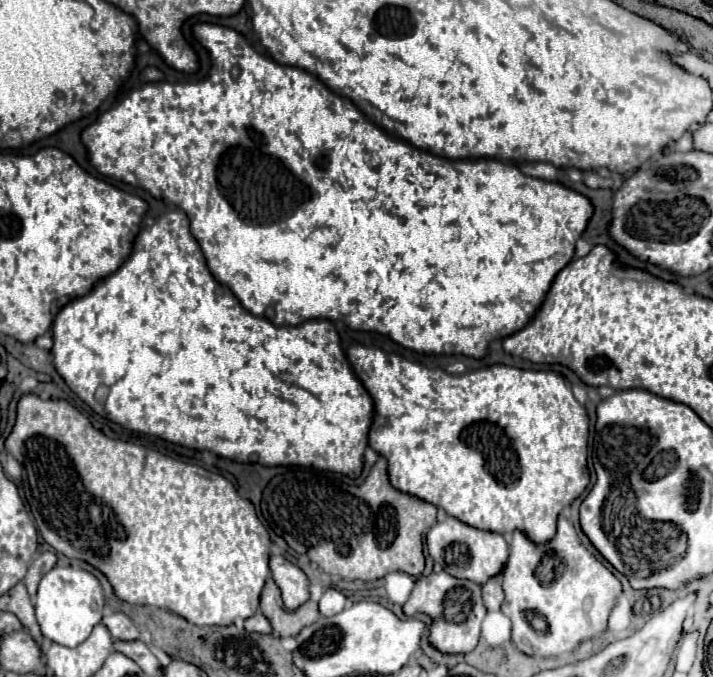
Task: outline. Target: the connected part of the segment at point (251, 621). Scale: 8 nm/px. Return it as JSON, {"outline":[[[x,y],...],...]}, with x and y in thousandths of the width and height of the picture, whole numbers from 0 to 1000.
{"outline":[[[360,904],[358,910],[352,910],[352,913],[344,916],[344,931],[349,931],[349,934],[366,934],[366,936],[383,934],[380,919],[366,904]]]}

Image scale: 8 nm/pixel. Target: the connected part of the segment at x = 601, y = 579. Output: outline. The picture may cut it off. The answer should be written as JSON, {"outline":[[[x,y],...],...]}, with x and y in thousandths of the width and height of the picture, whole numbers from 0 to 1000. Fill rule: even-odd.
{"outline":[[[784,762],[781,789],[764,804],[745,804],[728,783],[719,786],[717,815],[703,842],[708,886],[703,904],[717,916],[717,945],[742,969],[781,969],[801,963],[820,942],[829,942],[851,928],[851,910],[860,886],[871,877],[871,860],[835,827],[804,783],[804,774]],[[762,907],[767,934],[753,934],[742,910]]]}

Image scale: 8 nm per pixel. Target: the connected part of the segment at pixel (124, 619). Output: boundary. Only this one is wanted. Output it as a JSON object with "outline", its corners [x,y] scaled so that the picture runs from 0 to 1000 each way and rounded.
{"outline":[[[156,907],[144,916],[144,922],[153,928],[153,934],[161,945],[184,948],[184,945],[195,945],[195,939],[198,939],[195,928],[175,907]]]}

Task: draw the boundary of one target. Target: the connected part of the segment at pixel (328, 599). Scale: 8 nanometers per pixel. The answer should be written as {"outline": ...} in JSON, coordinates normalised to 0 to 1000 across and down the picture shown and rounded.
{"outline":[[[461,869],[461,871],[456,871],[453,883],[447,886],[447,904],[453,910],[467,910],[467,907],[478,904],[484,898],[484,892],[487,892],[484,877],[470,871],[470,869]]]}

